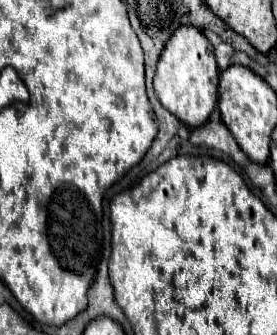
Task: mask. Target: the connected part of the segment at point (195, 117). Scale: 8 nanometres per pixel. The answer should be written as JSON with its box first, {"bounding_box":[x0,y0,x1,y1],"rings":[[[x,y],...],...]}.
{"bounding_box":[154,27,218,127],"rings":[[[178,27],[168,39],[154,75],[154,91],[162,107],[188,127],[198,127],[210,117],[218,99],[218,65],[210,41],[196,27]]]}

